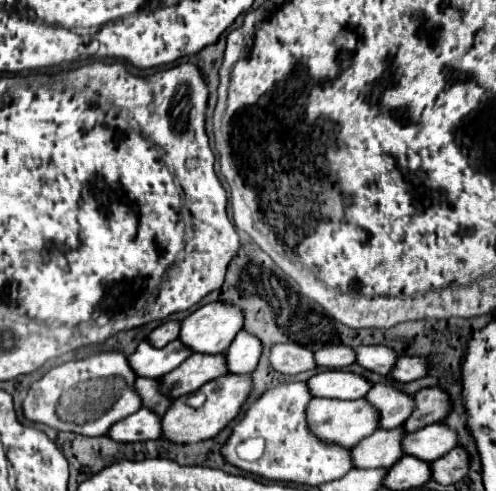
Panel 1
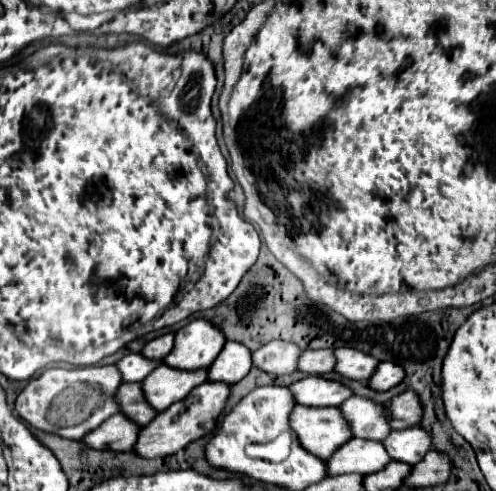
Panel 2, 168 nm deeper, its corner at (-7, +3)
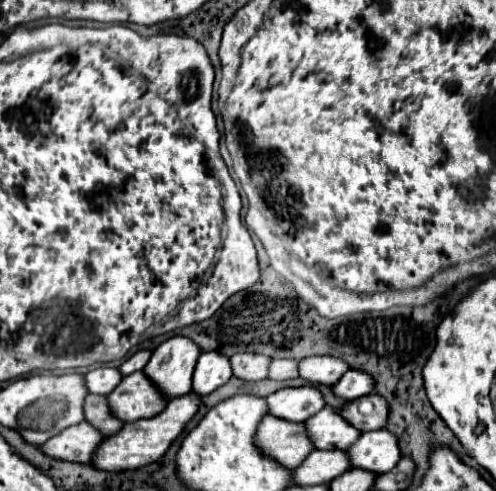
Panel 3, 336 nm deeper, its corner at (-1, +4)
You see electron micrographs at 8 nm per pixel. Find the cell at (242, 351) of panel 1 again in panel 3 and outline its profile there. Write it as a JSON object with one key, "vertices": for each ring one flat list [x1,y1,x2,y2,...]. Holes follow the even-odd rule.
{"vertices":[[202,352,194,370,192,390,200,396,206,396,232,378,230,358,220,352]]}

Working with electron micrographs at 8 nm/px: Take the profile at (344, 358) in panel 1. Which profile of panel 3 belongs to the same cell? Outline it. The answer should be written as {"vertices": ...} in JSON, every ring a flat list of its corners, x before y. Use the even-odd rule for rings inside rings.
{"vertices":[[274,360,270,364,270,376,272,380,286,380,286,378,298,378,298,364,300,360]]}

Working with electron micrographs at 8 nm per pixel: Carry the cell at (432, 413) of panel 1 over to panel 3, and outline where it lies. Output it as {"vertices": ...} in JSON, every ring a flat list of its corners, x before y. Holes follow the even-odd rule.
{"vertices":[[380,394,356,398,354,402,348,402,342,408,342,416,346,416,346,420,362,432,386,428,388,414,390,414,390,408]]}

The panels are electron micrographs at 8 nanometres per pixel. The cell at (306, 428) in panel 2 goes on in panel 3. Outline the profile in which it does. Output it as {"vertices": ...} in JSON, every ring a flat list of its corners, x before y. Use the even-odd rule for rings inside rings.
{"vertices":[[272,414,262,418,256,444,264,454,272,456,286,468,298,468,314,450,306,424,292,424,290,420]]}

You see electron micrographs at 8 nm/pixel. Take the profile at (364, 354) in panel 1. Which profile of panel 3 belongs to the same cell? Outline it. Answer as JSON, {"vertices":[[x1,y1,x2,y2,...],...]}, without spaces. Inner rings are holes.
{"vertices":[[310,356,300,362,300,376,314,384,334,386,350,366,336,356]]}

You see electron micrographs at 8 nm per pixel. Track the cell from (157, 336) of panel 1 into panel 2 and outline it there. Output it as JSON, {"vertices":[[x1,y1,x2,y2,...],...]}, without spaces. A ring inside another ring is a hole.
{"vertices":[[172,333,160,335,160,337,152,339,150,343,146,343,146,347,142,349,142,355,146,359,164,359,166,353,172,349,172,343,174,343,174,335]]}

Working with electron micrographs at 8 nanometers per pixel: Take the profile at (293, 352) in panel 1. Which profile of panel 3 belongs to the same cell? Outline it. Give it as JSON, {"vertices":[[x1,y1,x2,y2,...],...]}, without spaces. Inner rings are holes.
{"vertices":[[240,352,230,358,234,376,242,380,264,380,268,376,268,368,272,358,266,354,256,354,256,352]]}

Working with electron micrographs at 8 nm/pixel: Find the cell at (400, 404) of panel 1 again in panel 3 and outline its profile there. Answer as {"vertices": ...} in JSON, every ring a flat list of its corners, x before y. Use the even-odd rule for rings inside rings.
{"vertices":[[334,406,322,408,322,412,306,420,306,426,310,438,314,438,312,440,314,446,320,450,330,450,330,448,346,450,362,436,362,432,358,432,358,428,346,422,346,418]]}

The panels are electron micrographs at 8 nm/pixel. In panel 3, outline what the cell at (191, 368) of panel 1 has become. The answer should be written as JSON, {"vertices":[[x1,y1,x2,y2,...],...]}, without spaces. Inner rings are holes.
{"vertices":[[142,370,124,376,108,400,112,412,124,422,152,418,160,414,168,404,168,398]]}

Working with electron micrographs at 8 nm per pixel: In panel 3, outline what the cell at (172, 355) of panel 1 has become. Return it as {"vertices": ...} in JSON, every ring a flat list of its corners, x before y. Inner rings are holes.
{"vertices":[[96,368,86,374,86,386,92,394,110,394,122,380,122,374,118,368]]}

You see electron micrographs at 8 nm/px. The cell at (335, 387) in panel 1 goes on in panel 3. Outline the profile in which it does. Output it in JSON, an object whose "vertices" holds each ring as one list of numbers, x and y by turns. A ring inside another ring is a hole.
{"vertices":[[298,386,298,388,282,388,266,398,270,404,270,412,278,418,292,422,306,422,316,412,324,408,322,392,316,386]]}

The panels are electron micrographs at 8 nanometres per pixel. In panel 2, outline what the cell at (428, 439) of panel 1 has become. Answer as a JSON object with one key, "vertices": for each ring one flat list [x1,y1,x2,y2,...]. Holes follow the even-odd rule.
{"vertices":[[416,425,404,431,388,433,388,437,382,443,392,461,416,465,420,457,424,457,424,453,430,451,430,441,432,441,430,435]]}

